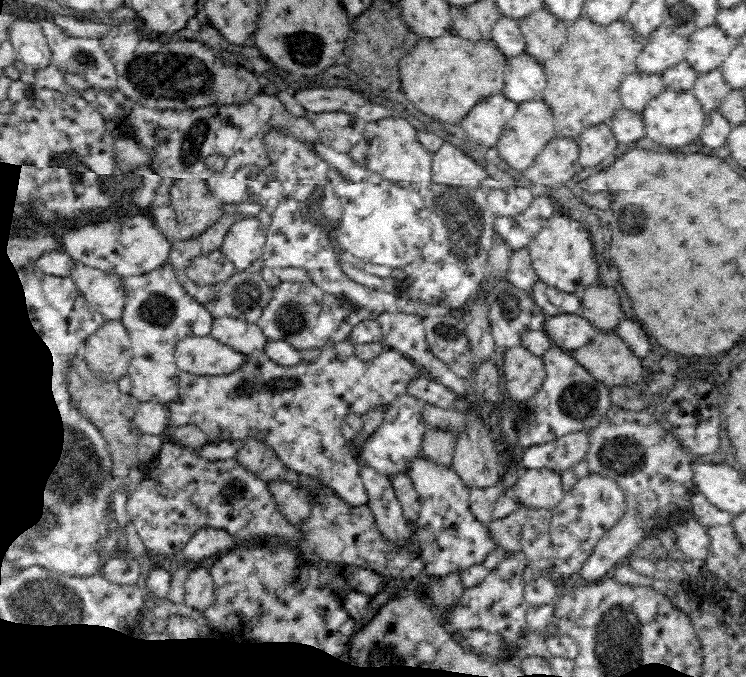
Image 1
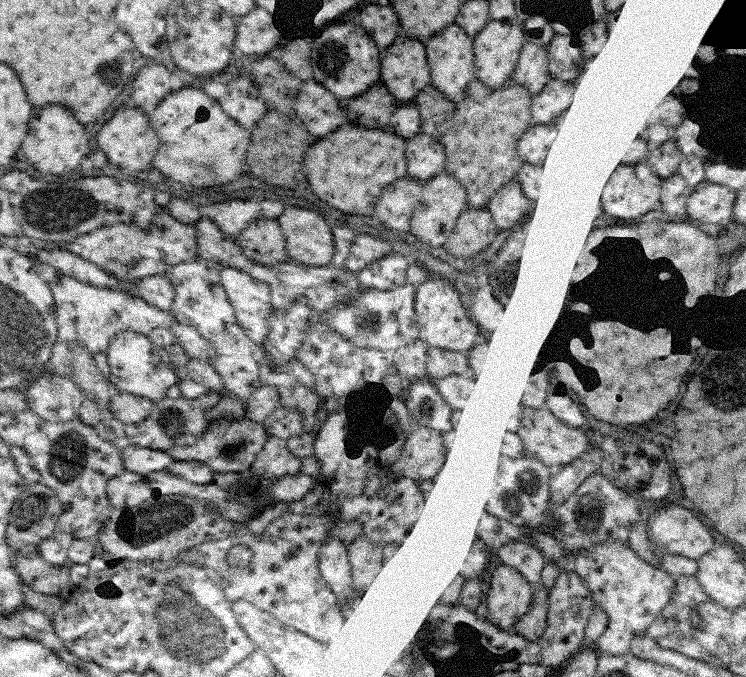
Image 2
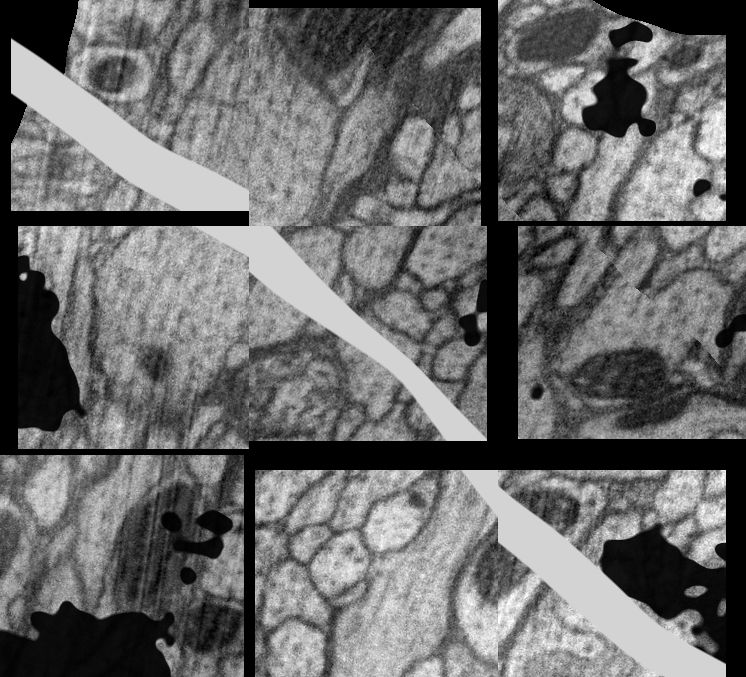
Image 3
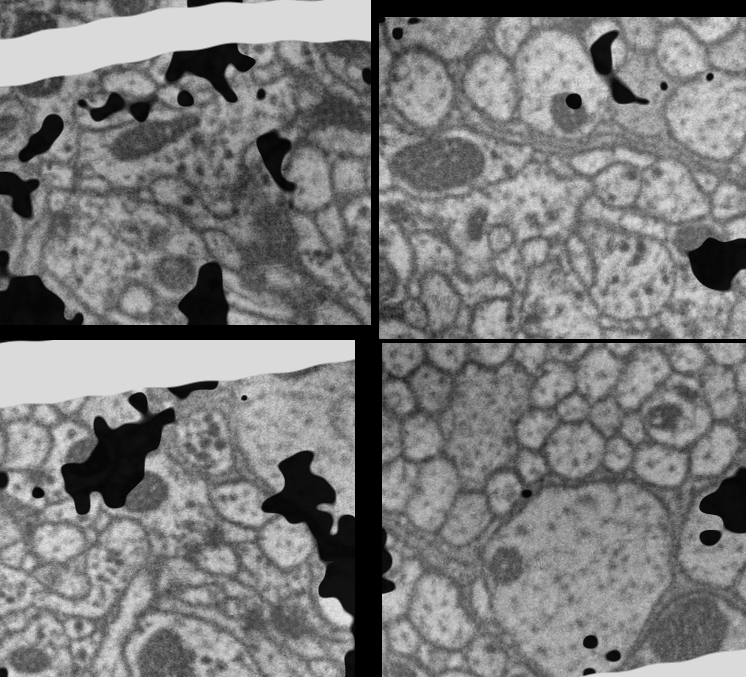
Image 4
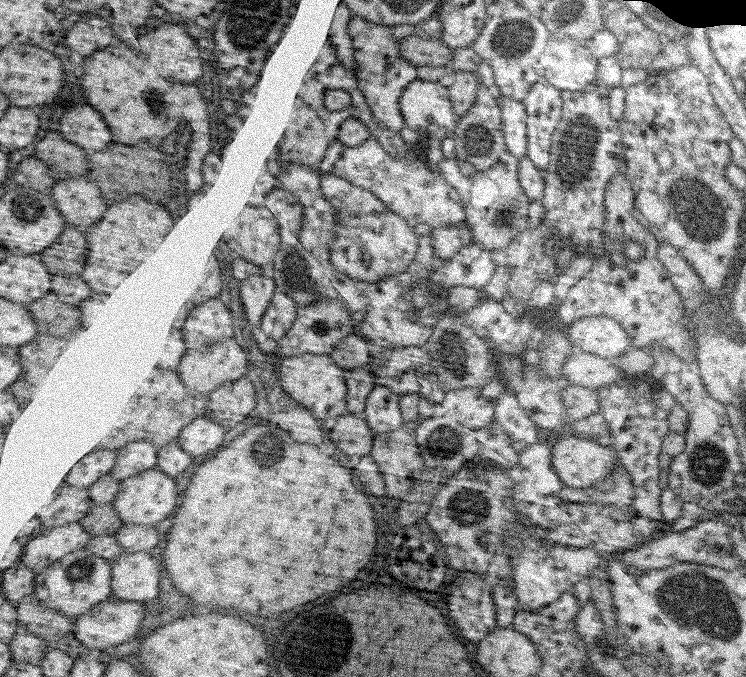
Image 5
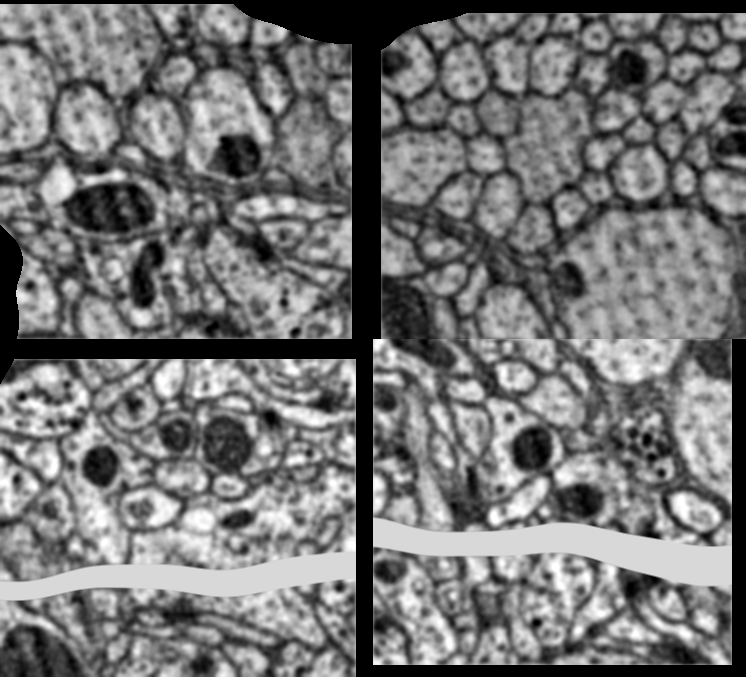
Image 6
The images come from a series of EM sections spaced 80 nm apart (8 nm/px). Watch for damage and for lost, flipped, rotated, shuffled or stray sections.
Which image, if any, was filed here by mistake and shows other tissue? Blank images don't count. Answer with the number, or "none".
3

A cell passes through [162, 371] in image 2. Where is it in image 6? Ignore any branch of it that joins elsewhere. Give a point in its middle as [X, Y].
[167, 381]

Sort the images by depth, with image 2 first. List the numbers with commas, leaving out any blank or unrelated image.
2, 5, 4, 1, 6

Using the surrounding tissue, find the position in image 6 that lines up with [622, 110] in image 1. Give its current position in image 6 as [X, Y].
[588, 175]

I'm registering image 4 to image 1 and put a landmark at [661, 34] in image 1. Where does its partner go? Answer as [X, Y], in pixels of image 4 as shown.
[548, 365]

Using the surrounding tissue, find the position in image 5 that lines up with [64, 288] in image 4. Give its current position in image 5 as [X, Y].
[719, 95]

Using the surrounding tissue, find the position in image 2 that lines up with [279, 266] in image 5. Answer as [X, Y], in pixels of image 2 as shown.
[339, 272]

